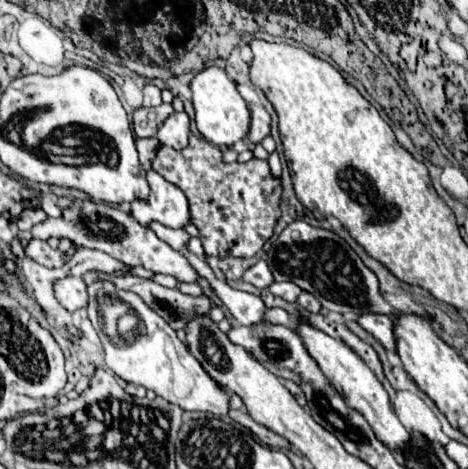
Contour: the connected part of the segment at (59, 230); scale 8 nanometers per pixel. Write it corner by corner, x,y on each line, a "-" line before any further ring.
73,198
73,204
69,208
65,208
59,218
47,216
47,220
33,226
31,234
33,234
33,238
39,238
39,240
67,238
77,246
101,250
101,252
109,254
111,258
121,260
125,264
143,266
147,270
161,272
161,274
171,274
179,282
197,282
197,278
199,278
199,274
191,268
187,258
183,254
179,254
177,250
173,250
167,242
159,240
151,228
141,226
131,214
121,212
113,206
107,206
105,202

